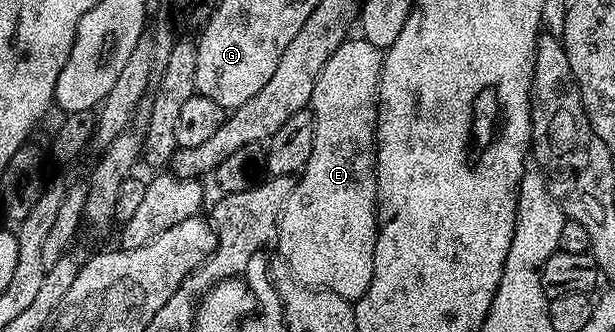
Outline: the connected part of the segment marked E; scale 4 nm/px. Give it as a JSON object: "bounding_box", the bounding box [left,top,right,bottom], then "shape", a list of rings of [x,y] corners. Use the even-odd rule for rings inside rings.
{"bounding_box":[277,37,384,301],"shape":[[[348,37],[331,54],[329,61],[325,61],[325,65],[313,85],[313,93],[311,94],[309,104],[310,113],[315,119],[311,156],[306,167],[303,168],[301,174],[298,176],[293,193],[289,193],[289,197],[283,206],[283,212],[279,214],[279,230],[277,232],[277,244],[279,243],[279,247],[277,247],[277,253],[286,263],[286,270],[290,271],[292,276],[298,279],[304,287],[332,291],[333,293],[337,293],[342,299],[348,301],[354,301],[362,297],[365,289],[369,289],[369,281],[373,277],[375,238],[379,232],[380,225],[375,209],[375,198],[377,197],[377,181],[375,180],[375,148],[377,140],[375,138],[375,127],[379,123],[379,74],[383,68],[383,57],[384,52],[380,48],[374,47],[368,39]]]}

